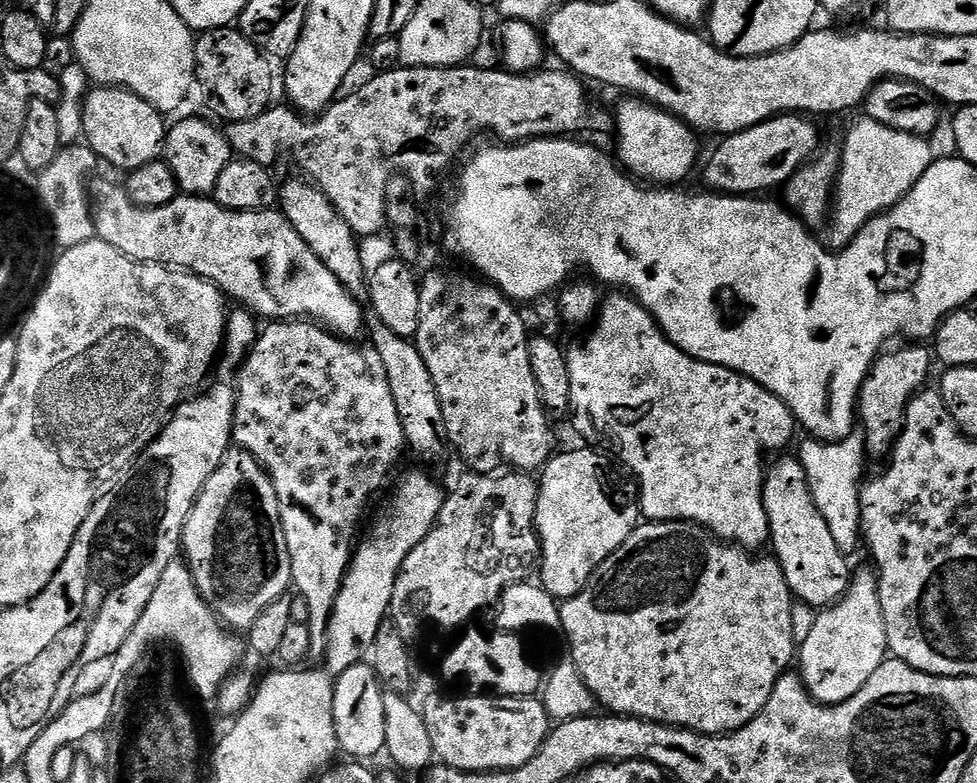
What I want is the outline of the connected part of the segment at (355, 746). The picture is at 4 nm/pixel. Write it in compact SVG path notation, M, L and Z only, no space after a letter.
M361 662L347 668L339 678L336 679L336 689L334 690L334 730L336 731L336 742L341 753L345 752L345 757L355 758L360 762L368 762L371 756L381 755L384 752L384 743L386 742L386 710L384 709L384 693L385 689L382 687L379 680L376 679L371 663Z

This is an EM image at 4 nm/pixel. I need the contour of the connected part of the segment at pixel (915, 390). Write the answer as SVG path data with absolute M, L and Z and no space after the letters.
M912 342L908 348L885 351L872 363L872 369L860 387L858 401L858 428L864 437L864 451L869 457L883 461L891 456L892 448L904 429L906 410L912 399L925 387L932 372L934 356L919 343Z

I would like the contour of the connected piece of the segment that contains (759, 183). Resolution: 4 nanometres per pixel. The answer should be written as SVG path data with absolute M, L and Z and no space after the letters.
M781 114L764 120L758 126L750 126L745 132L733 132L725 135L724 140L712 152L712 161L704 168L705 189L725 196L752 196L768 194L771 188L779 189L787 184L791 176L817 155L820 144L820 132L811 124L811 119L800 114Z

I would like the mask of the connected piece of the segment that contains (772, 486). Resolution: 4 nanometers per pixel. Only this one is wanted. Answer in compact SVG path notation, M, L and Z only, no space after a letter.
M781 455L779 458L776 458L776 459L781 458L781 460L776 460L773 462L773 464L771 461L770 467L767 469L767 471L765 471L765 474L764 474L764 509L766 510L766 518L768 519L768 535L770 537L770 552L771 552L771 555L775 556L776 561L779 562L780 565L782 566L782 574L786 574L786 582L790 586L790 590L792 591L793 597L795 597L795 599L799 601L799 603L808 604L811 608L815 608L817 610L823 610L835 604L836 601L839 600L840 597L844 595L844 591L848 589L848 582L850 579L850 567L848 568L849 557L842 550L838 550L838 546L834 543L834 537L830 535L830 526L826 526L826 518L822 518L822 514L819 512L818 506L814 506L814 498L810 494L810 482L806 482L806 470L804 469L804 467L800 465L799 459L797 459L795 455L784 456L784 457L783 456L784 455Z

